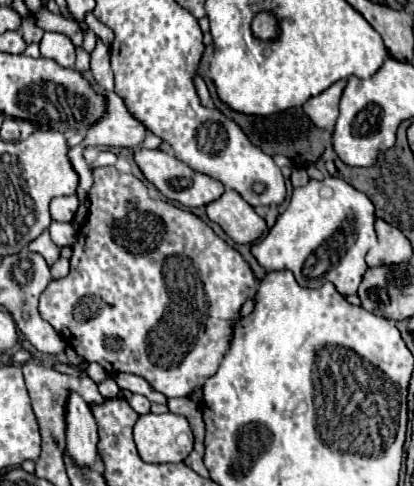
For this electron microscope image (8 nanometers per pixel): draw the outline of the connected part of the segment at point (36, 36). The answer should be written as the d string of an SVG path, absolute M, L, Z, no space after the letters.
M26 17L26 19L22 21L20 33L22 33L22 37L24 37L26 43L40 43L40 39L42 39L42 35L44 35L44 31L42 31L38 25L34 25L34 21L32 21L30 17Z

